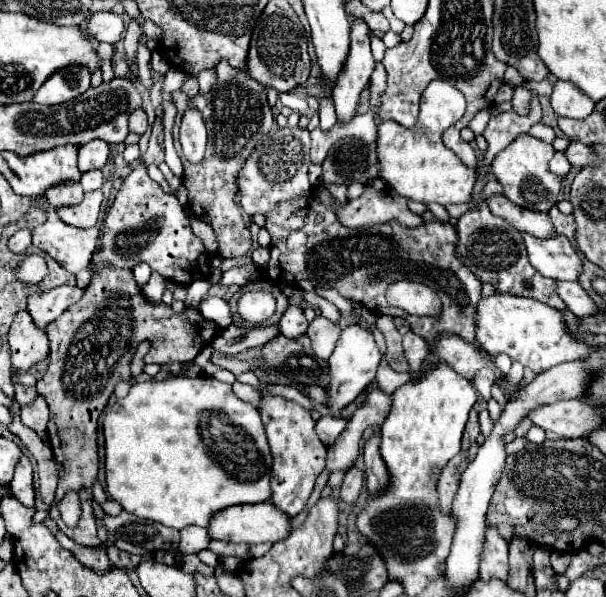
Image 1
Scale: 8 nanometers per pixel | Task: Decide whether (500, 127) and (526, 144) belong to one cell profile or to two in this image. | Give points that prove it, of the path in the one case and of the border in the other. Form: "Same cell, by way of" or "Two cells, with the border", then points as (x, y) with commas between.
Two cells, with the border (487, 170), (490, 166), (491, 160), (502, 149), (505, 149), (519, 134), (528, 133)

